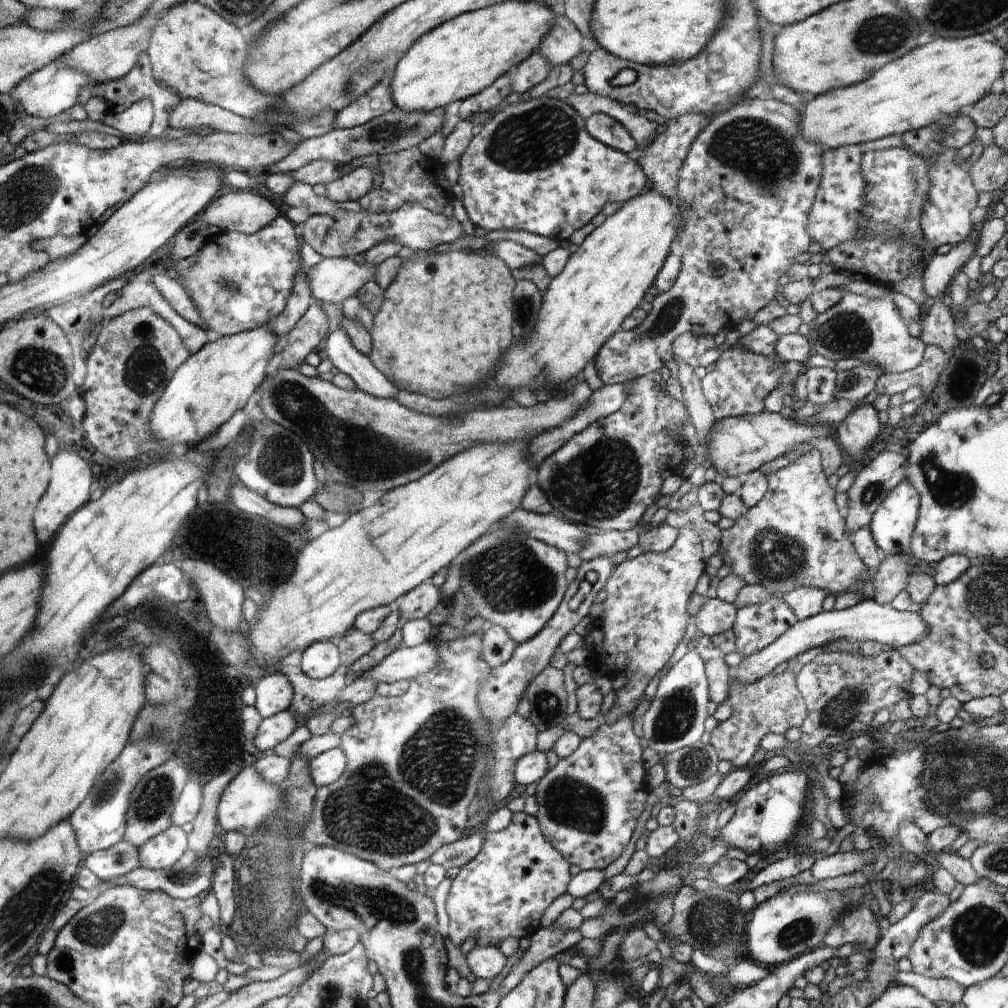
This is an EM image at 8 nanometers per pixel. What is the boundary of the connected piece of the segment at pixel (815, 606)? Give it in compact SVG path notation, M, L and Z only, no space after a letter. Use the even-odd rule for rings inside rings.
M796 587L783 594L786 604L794 611L798 621L821 613L822 602L826 600L827 592L814 587Z

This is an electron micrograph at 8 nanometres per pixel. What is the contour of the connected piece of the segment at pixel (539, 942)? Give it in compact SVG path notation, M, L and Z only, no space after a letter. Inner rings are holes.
M542 927L531 938L522 959L516 963L508 975L500 982L498 992L503 997L508 994L524 978L524 975L545 960L554 958L558 953L563 953L577 946L582 940L580 929L566 930L562 927Z

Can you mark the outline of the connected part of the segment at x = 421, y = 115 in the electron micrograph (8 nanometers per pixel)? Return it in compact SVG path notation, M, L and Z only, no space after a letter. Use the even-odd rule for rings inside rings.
M394 107L387 113L381 114L363 125L349 129L330 130L326 134L310 137L299 142L281 161L276 163L280 173L291 173L302 168L310 161L318 159L333 163L349 164L357 158L368 154L387 155L396 154L403 150L417 147L426 138L431 137L442 128L445 112L443 110L431 113L403 111L400 107Z

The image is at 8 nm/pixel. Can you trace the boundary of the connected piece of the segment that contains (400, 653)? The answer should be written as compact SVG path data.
M432 641L412 648L402 646L363 672L360 678L373 680L376 684L393 683L400 679L409 681L438 666L437 660L438 653Z

